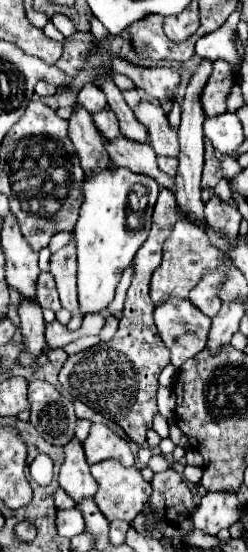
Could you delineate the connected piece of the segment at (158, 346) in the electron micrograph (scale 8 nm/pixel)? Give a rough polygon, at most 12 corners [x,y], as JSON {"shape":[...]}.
{"shape":[[159,192],[115,336],[67,358],[59,384],[143,446],[169,350],[147,284],[177,222]]}

